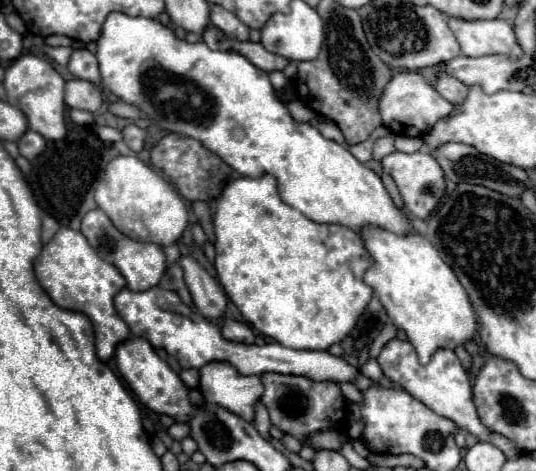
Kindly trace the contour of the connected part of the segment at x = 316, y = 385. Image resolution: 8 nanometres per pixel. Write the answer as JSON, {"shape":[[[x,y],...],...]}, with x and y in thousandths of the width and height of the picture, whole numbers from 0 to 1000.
{"shape":[[[494,790],[487,794],[494,832],[487,841],[487,854],[498,862],[506,900],[521,913],[550,926],[554,934],[565,934],[580,917],[610,913],[610,909],[632,909],[644,896],[644,845],[625,811],[591,811],[573,798],[543,798],[543,794],[513,794]]]}

